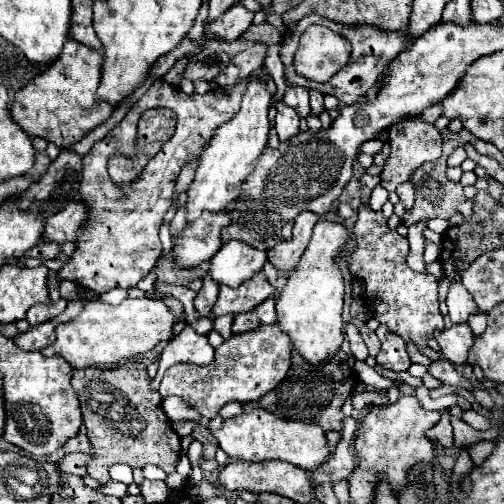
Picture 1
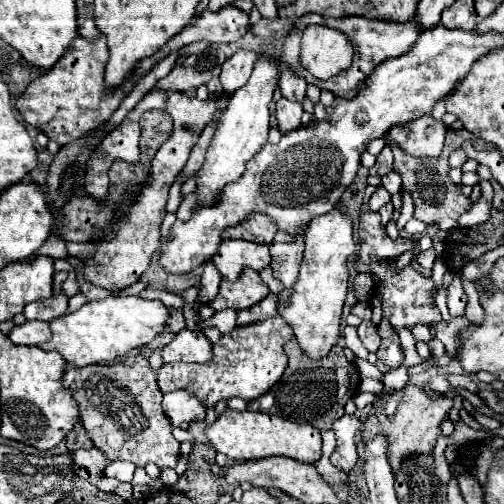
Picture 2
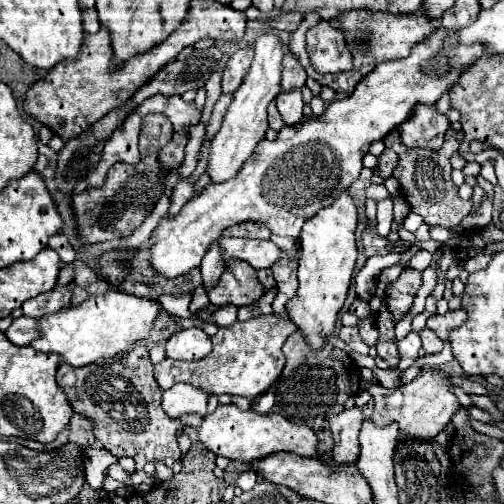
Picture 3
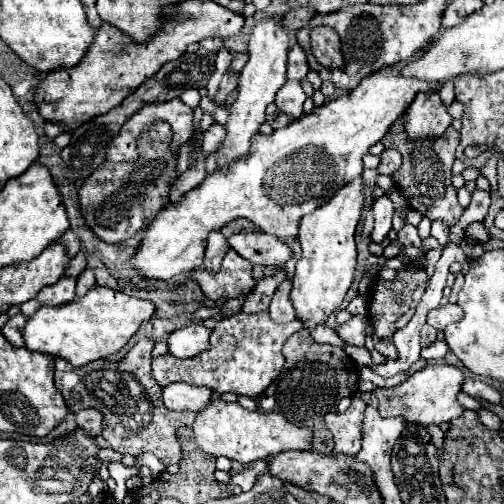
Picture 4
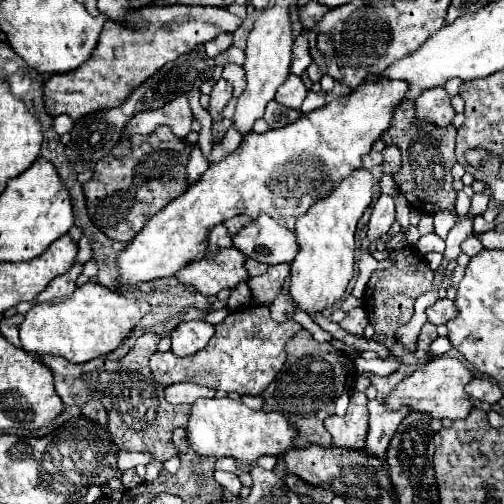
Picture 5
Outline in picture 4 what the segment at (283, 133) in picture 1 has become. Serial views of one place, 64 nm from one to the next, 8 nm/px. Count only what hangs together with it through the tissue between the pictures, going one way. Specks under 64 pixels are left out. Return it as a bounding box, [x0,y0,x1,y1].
[276,80,306,120]

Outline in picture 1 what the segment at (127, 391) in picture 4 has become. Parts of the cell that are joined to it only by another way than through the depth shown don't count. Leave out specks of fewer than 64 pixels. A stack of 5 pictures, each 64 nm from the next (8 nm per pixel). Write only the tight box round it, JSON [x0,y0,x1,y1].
[72,360,180,484]

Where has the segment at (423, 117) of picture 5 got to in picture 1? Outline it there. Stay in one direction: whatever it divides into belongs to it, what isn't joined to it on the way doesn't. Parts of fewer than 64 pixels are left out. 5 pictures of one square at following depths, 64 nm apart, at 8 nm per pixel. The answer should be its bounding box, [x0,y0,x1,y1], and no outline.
[380,118,442,192]

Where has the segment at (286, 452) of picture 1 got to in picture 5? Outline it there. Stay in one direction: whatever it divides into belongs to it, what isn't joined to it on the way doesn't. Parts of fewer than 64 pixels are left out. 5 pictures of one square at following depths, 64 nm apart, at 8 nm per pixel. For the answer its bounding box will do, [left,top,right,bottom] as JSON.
[186,398,298,462]

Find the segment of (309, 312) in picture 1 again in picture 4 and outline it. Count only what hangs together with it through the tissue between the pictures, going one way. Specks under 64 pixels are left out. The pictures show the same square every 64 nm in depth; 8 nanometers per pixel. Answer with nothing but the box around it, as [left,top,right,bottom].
[290,178,364,330]

